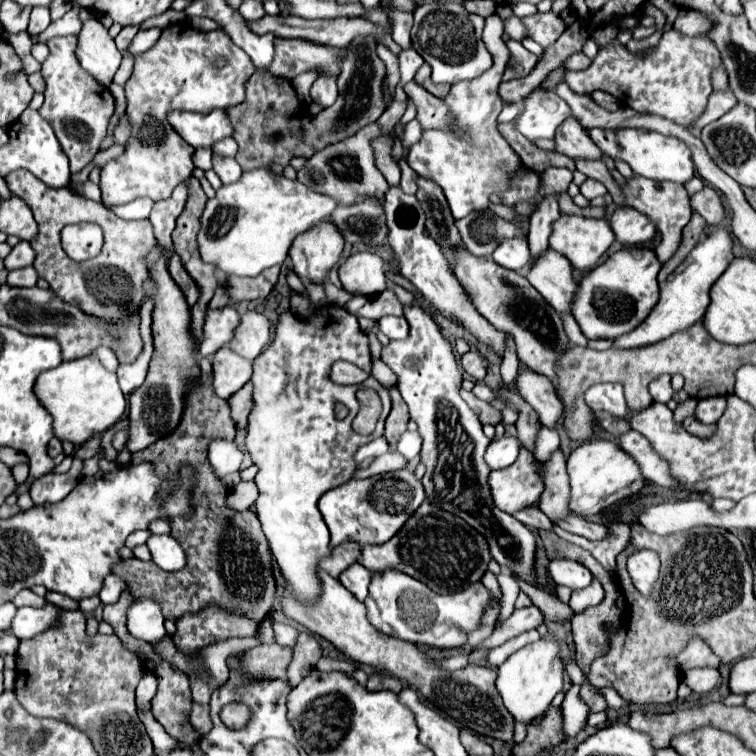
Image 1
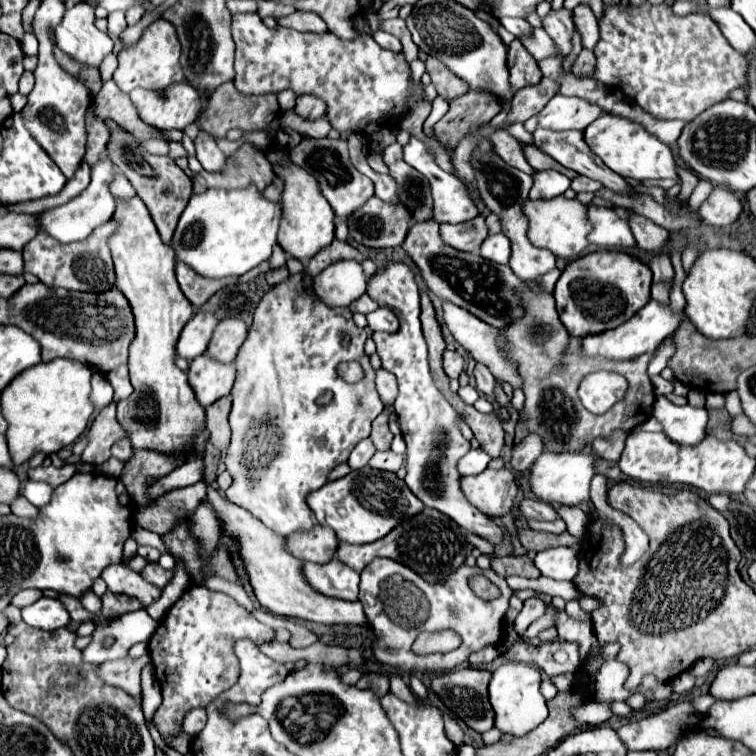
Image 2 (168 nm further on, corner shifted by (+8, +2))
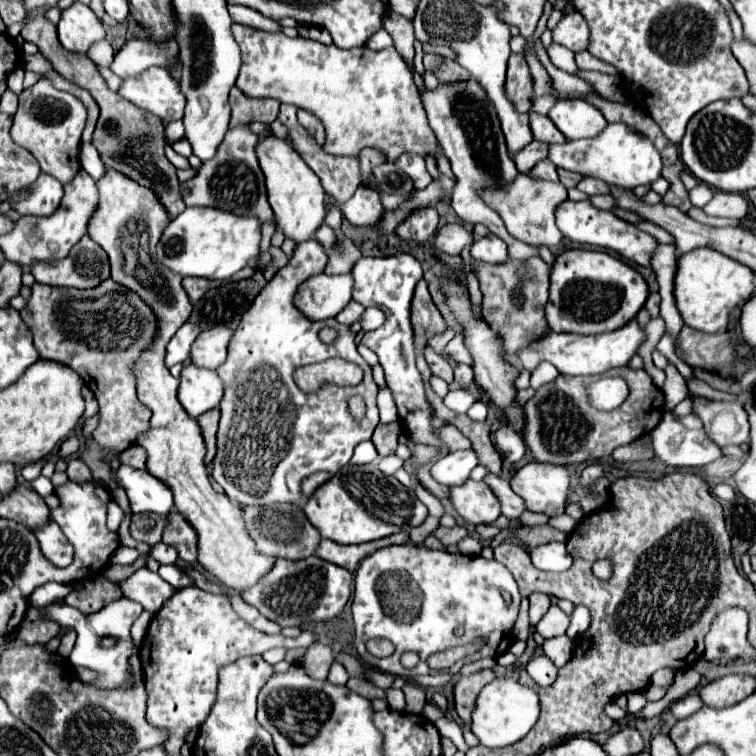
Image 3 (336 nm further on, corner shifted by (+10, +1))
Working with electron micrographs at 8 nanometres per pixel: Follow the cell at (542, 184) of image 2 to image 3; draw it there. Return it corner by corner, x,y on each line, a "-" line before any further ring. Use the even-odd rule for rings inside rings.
542,159
532,171
530,175
538,177
538,179
546,179
546,181
558,181
558,173
556,173
556,165
550,159

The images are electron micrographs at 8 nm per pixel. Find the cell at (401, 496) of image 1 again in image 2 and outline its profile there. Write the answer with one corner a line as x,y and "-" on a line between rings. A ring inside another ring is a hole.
364,466
362,470
352,470
348,476
324,484
306,498
310,510
314,512
318,524
330,526
340,542
348,544
368,544
384,538
402,516
418,514
424,504
408,490
408,486
392,472
374,470

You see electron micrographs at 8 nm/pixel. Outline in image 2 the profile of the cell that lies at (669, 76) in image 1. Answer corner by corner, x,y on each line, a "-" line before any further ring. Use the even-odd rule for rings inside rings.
644,2
640,8
622,8
622,6
604,6
604,18
600,24
600,42
594,48
596,66
590,78
618,88
628,94
638,106
660,120
694,120
708,106
722,102
728,98
728,92
734,88
744,88
746,82
746,58
738,54
728,40
720,34
718,26
710,20
710,16
688,14
682,18
672,16
670,6
650,6

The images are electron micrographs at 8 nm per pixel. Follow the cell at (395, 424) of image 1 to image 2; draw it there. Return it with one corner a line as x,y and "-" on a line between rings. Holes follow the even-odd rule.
386,406
382,410
382,414
372,422
372,434
370,434
370,438
372,438
374,446
376,446
376,450
388,450
390,444
392,444
394,436
388,430
388,416
390,416
390,408

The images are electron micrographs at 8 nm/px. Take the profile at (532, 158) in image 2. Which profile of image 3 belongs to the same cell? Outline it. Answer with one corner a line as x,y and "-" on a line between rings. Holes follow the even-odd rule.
558,169
558,175
560,175
560,183
562,183
566,189
576,187
576,185
580,183
580,179
582,179
582,175
570,173
570,171
566,171
566,169

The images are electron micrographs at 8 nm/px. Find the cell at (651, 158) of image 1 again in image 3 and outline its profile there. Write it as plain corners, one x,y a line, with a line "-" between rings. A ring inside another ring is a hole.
608,123
602,135
592,139
576,139
576,141
566,141
562,145
552,145
548,157
566,171
574,171
584,177
594,177
608,185
616,185
620,189
650,185
660,177
660,169
662,169
660,153
652,145
652,141
642,133
632,131
624,123

